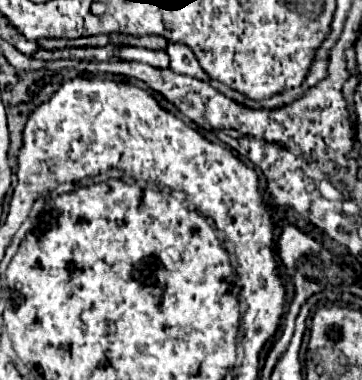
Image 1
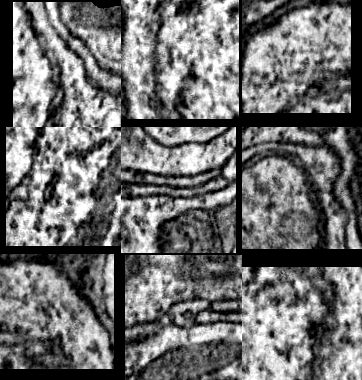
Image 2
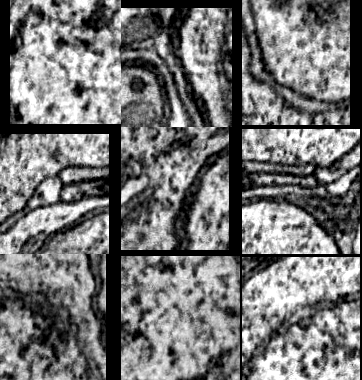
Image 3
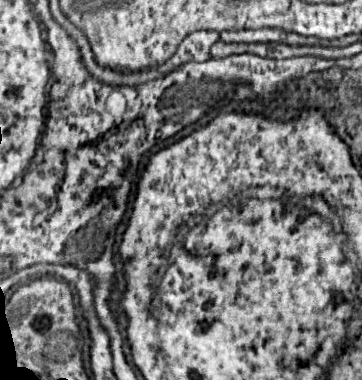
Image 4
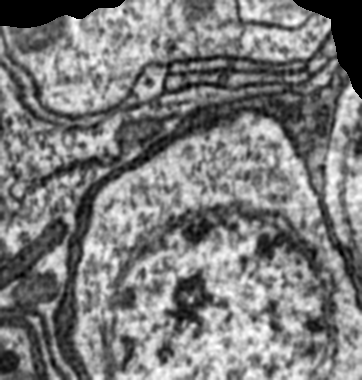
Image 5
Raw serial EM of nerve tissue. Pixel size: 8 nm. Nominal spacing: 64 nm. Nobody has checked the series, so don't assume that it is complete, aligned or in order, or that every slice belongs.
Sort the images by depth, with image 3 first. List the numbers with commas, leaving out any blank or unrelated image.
3, 1, 5, 4, 2

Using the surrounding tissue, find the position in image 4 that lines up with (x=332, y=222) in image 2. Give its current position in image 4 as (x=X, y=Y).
(x=104, y=340)

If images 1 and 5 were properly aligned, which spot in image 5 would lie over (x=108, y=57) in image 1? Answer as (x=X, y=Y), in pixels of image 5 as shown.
(x=226, y=78)

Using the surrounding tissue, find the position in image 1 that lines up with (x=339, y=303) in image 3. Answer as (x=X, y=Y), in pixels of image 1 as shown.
(x=141, y=173)

